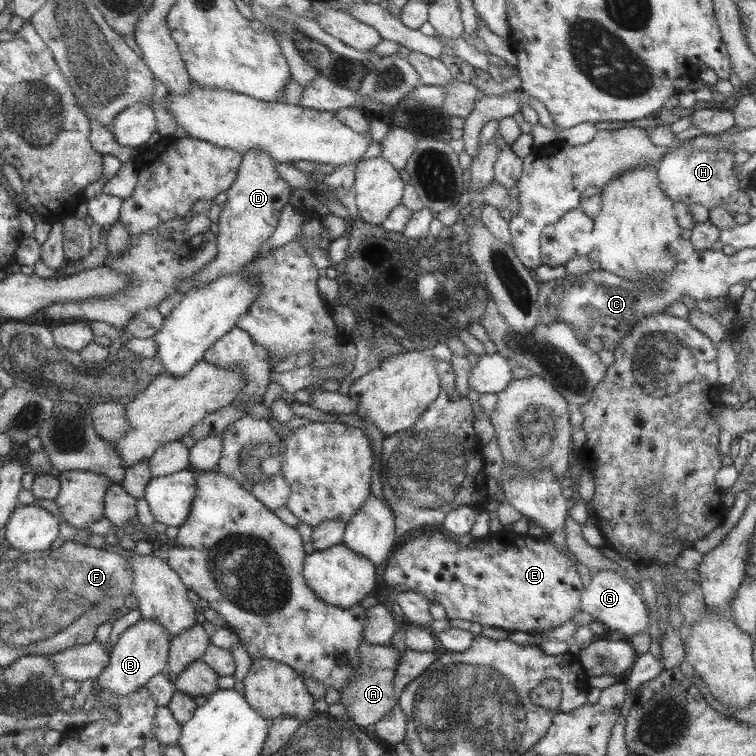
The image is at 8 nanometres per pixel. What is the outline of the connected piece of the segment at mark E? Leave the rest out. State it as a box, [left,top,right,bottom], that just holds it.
[378,530,584,635]

